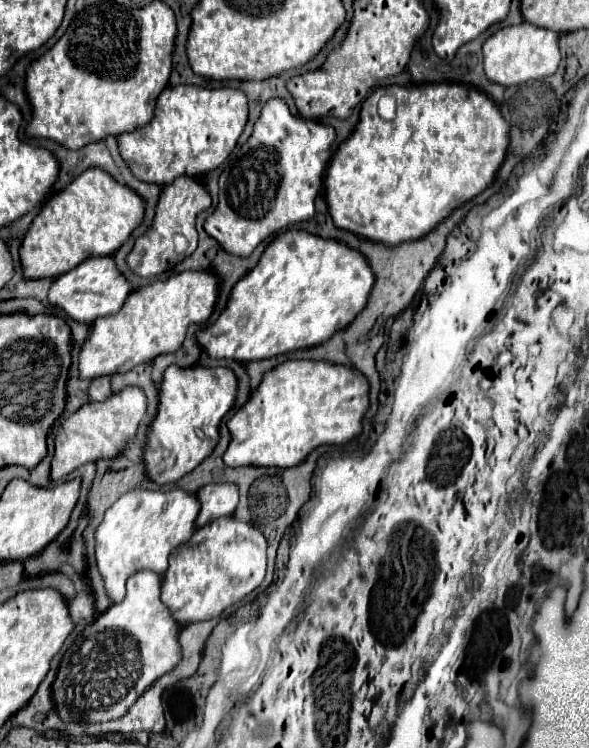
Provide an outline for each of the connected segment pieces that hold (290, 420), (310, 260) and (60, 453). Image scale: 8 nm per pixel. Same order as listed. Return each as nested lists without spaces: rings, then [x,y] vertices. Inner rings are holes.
[[[292,359],[284,361],[276,369],[268,371],[254,389],[252,397],[234,413],[228,421],[232,441],[224,453],[224,463],[228,467],[242,465],[266,465],[266,467],[294,467],[306,459],[306,455],[318,445],[342,445],[352,441],[362,431],[362,419],[368,411],[368,381],[352,367],[314,361],[314,359]]]
[[[284,231],[266,247],[258,265],[232,289],[228,307],[218,321],[200,329],[196,337],[212,359],[236,359],[242,363],[316,347],[354,321],[354,317],[366,307],[372,287],[374,273],[360,251],[334,239],[320,239],[306,231]]]
[[[126,387],[102,403],[86,403],[70,415],[56,433],[56,453],[52,459],[52,479],[62,479],[76,471],[80,465],[98,459],[120,457],[128,441],[138,433],[138,425],[146,417],[148,399],[142,387]]]

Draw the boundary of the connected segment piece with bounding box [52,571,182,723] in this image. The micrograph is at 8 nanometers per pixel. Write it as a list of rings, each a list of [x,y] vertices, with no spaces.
[[[138,571],[128,579],[126,589],[124,601],[100,613],[62,657],[52,693],[64,721],[98,723],[122,717],[154,681],[174,671],[182,661],[182,627],[160,601],[162,577],[154,571]]]

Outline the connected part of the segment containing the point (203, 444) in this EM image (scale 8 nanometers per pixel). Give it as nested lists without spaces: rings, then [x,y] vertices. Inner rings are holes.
[[[178,367],[166,369],[160,385],[158,415],[150,425],[146,445],[146,475],[158,485],[178,481],[198,467],[218,443],[218,425],[232,409],[238,393],[238,379],[228,367]]]

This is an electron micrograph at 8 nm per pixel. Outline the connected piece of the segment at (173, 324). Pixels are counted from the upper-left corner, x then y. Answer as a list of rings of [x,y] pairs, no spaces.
[[[184,271],[166,281],[150,283],[130,293],[124,309],[110,317],[98,317],[80,351],[80,377],[96,379],[102,375],[126,373],[134,365],[154,361],[162,353],[176,353],[186,337],[188,325],[204,323],[218,301],[220,281],[210,271]]]

